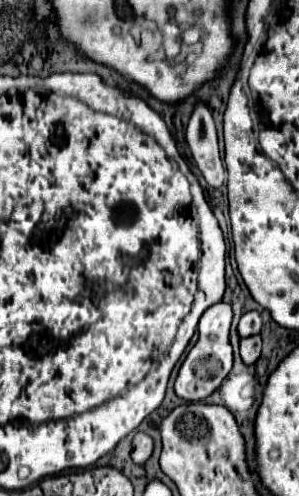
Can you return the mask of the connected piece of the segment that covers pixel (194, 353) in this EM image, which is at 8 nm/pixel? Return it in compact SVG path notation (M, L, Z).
M217 302L213 306L209 306L201 320L199 320L199 340L195 342L195 346L189 350L187 358L183 360L177 380L175 380L175 394L179 398L183 398L185 402L197 402L207 398L211 392L215 392L221 382L225 380L225 376L229 374L231 366L233 366L233 350L229 344L229 328L231 328L231 320L233 320L233 308L227 302Z

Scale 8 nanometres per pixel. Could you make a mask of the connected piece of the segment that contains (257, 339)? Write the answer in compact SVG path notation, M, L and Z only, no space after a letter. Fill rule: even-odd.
M249 336L241 340L241 358L245 364L255 364L255 360L261 354L261 336Z

